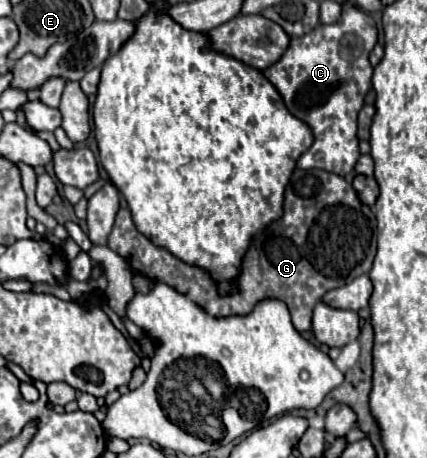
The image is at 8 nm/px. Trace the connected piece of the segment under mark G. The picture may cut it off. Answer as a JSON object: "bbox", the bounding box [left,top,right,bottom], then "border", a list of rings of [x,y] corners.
{"bbox":[109,170,377,332],"border":[[[295,170],[285,190],[283,218],[269,224],[251,240],[237,280],[237,294],[221,298],[215,282],[205,270],[189,266],[167,250],[151,244],[137,232],[127,208],[117,212],[109,248],[123,256],[133,272],[143,274],[153,282],[165,282],[179,294],[189,296],[213,318],[245,316],[257,302],[275,298],[287,304],[295,330],[303,332],[311,330],[313,306],[325,292],[345,286],[371,270],[375,258],[375,228],[377,220],[373,210],[357,198],[357,192],[345,178],[325,170]]]}

